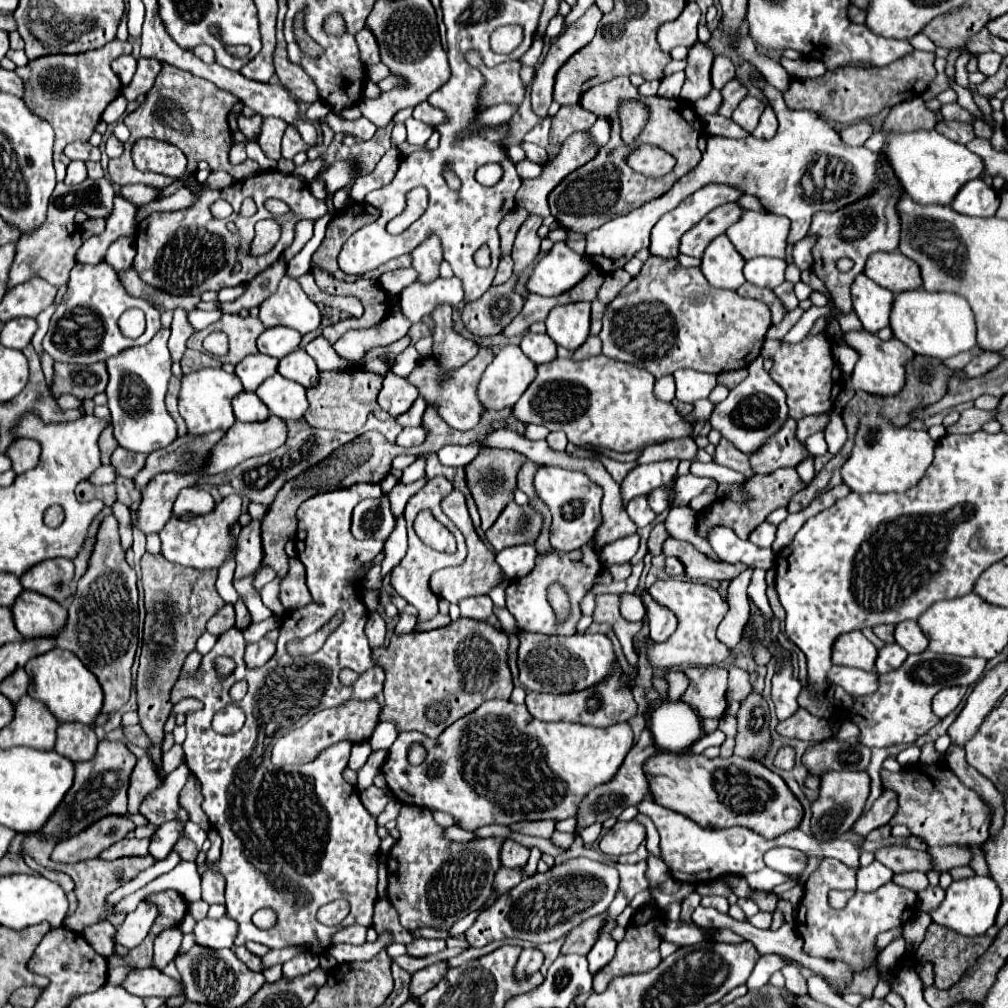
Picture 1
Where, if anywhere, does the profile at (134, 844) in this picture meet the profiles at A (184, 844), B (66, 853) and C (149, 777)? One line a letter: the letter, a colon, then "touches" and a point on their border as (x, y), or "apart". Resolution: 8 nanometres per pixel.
A: apart
B: touches (112, 844)
C: apart

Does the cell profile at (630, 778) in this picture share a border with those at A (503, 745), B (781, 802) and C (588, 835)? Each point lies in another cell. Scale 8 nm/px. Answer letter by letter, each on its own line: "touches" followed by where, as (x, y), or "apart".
A: touches (610, 780)
B: touches (646, 774)
C: touches (590, 825)

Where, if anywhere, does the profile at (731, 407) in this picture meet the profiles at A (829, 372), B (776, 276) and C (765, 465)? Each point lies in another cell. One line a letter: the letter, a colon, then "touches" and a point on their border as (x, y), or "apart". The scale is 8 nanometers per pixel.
A: touches (782, 389)
B: apart
C: touches (771, 437)

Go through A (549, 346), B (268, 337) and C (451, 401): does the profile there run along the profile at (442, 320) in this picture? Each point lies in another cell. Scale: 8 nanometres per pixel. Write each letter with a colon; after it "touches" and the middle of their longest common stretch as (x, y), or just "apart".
A: apart
B: apart
C: touches (455, 367)

